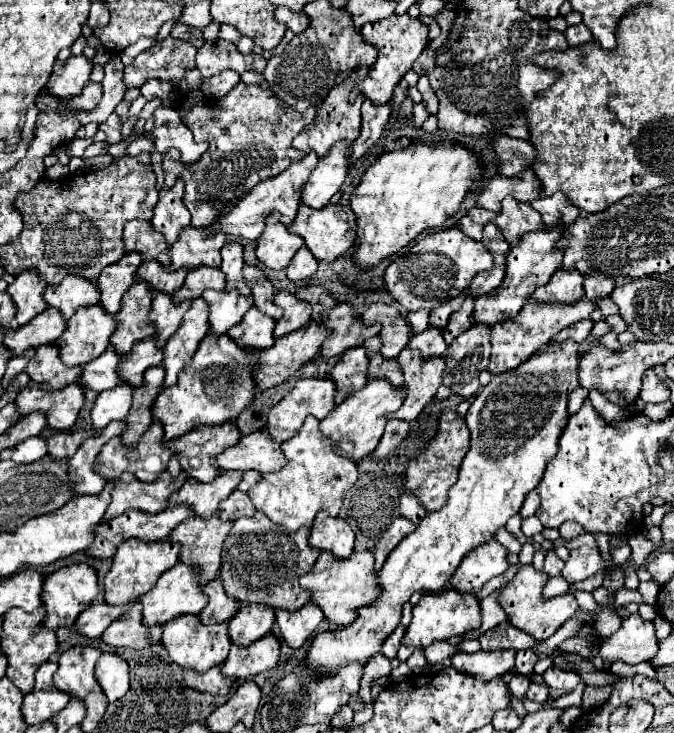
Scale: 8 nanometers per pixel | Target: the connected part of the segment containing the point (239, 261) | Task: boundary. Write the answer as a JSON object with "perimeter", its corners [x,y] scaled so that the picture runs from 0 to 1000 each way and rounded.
{"perimeter":[[[340,329],[328,337],[328,351],[331,351],[331,359],[325,367],[334,372],[334,381],[337,381],[334,397],[349,394],[355,402],[366,405],[372,394],[366,394],[366,389],[361,389],[361,378],[355,378],[361,364],[361,337],[349,329]]]}

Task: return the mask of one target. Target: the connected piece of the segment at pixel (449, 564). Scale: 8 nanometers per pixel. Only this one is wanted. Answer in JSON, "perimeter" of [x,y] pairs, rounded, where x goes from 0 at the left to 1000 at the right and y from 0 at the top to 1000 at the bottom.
{"perimeter":[[[841,462],[826,471],[815,471],[812,476],[794,479],[782,495],[773,495],[770,501],[731,514],[728,523],[714,531],[711,542],[705,542],[702,553],[696,555],[696,561],[690,566],[690,574],[699,588],[699,613],[684,632],[678,659],[666,667],[663,686],[657,689],[654,697],[636,700],[619,716],[619,722],[610,730],[604,730],[586,746],[586,752],[580,752],[580,757],[574,760],[574,765],[559,787],[565,812],[553,823],[530,831],[530,844],[521,853],[467,866],[458,894],[453,899],[453,905],[461,913],[467,913],[473,918],[497,918],[497,913],[503,913],[506,907],[515,907],[521,902],[542,907],[547,902],[547,896],[562,891],[574,866],[583,864],[583,858],[592,853],[595,828],[598,828],[598,823],[604,823],[610,817],[610,812],[616,806],[639,806],[639,809],[654,806],[666,795],[666,790],[675,782],[675,776],[681,774],[684,763],[708,744],[728,738],[734,733],[734,724],[740,719],[746,719],[755,705],[770,700],[770,694],[779,683],[779,675],[800,662],[812,632],[826,618],[829,596],[844,574],[841,539],[859,528],[859,514],[856,514],[859,487],[862,487],[859,468]]]}

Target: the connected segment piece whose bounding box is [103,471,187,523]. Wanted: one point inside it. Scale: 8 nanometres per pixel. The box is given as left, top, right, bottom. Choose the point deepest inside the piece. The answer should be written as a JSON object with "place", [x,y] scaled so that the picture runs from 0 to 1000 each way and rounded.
{"place":[190,673]}

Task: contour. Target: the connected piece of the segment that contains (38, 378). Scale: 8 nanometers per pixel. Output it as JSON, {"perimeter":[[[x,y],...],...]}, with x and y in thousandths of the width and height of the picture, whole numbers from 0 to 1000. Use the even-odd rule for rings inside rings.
{"perimeter":[[[64,471],[52,479],[49,490],[37,501],[37,509],[67,533],[88,533],[117,517],[120,501],[93,498],[93,492],[88,492],[88,479],[82,479],[82,471]]]}

